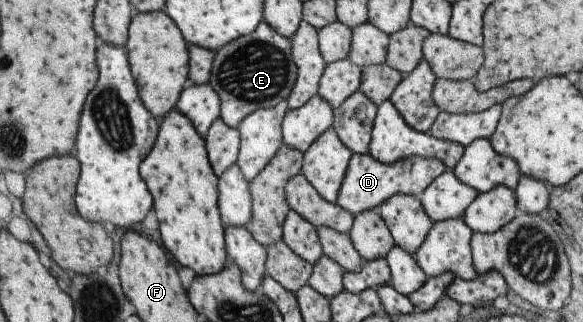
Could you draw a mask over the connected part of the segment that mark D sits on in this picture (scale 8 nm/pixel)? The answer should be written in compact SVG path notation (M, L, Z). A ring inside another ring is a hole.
M368 153L353 154L338 194L337 204L355 217L362 212L378 208L396 194L419 197L440 174L447 171L444 162L440 162L438 158L410 156L394 164L380 164Z

